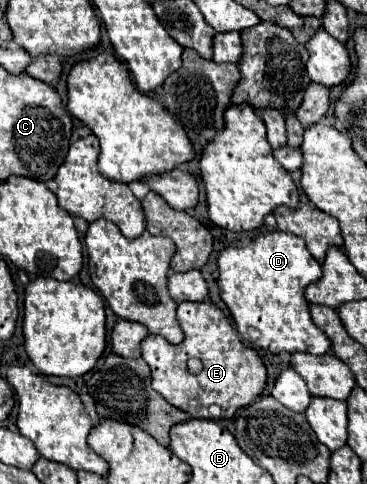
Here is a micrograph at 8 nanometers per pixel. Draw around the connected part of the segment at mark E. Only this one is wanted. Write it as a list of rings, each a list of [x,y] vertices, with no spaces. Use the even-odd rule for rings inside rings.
[[[182,302],[178,322],[184,330],[182,344],[174,346],[156,336],[142,342],[142,358],[152,370],[152,388],[190,418],[234,418],[238,408],[252,404],[266,388],[266,366],[258,352],[242,344],[236,328],[214,304]]]

